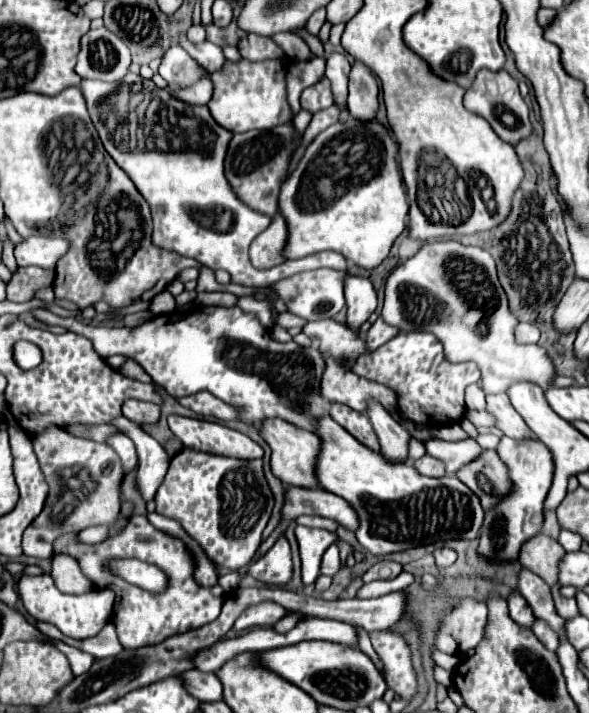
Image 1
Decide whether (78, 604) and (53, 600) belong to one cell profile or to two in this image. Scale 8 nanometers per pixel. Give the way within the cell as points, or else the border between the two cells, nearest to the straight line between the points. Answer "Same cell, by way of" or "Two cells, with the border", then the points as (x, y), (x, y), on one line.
Same cell, by way of (68, 599)

